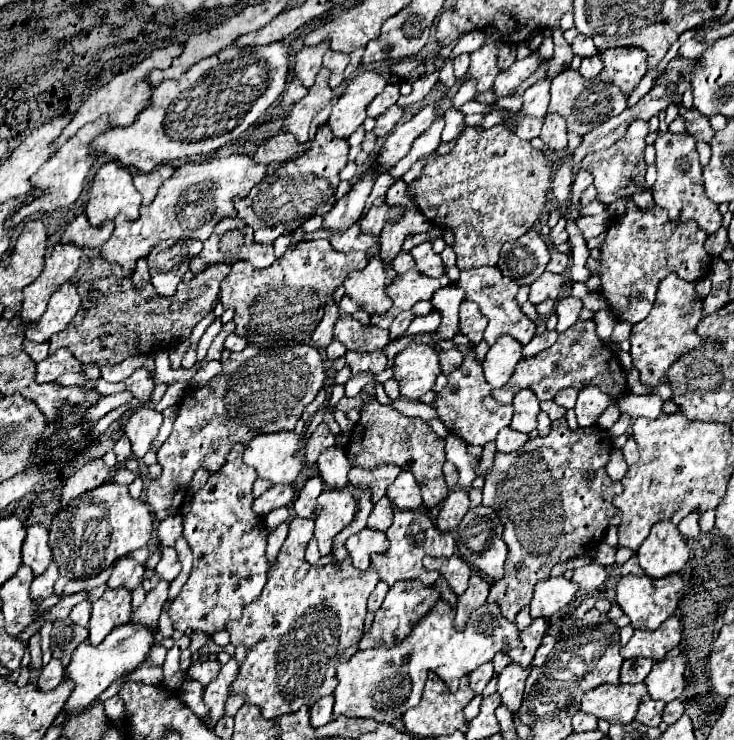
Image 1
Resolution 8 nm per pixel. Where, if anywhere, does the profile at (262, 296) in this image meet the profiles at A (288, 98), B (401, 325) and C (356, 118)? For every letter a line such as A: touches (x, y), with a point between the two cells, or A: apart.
A: apart
B: apart
C: apart

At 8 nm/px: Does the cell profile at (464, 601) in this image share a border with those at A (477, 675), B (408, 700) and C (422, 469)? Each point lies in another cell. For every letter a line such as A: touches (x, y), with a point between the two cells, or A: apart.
A: apart
B: touches (467, 619)
C: apart

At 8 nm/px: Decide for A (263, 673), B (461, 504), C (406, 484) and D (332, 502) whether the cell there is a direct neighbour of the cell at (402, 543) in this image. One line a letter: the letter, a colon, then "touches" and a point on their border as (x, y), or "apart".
A: touches (377, 572)
B: touches (440, 528)
C: touches (409, 509)
D: apart

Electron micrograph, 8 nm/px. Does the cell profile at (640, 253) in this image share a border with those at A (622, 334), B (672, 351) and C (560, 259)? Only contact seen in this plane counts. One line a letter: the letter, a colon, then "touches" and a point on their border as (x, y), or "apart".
A: touches (624, 320)
B: touches (656, 292)
C: apart

